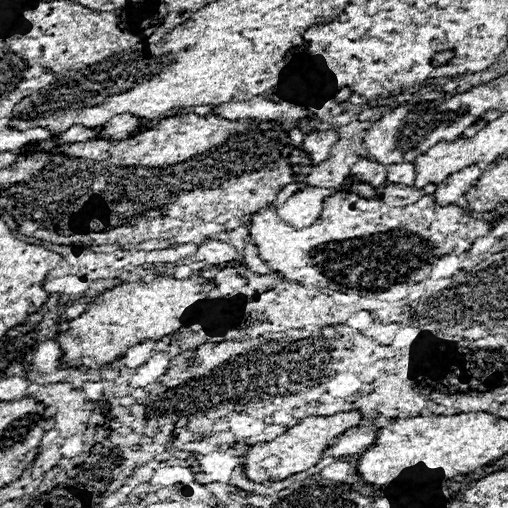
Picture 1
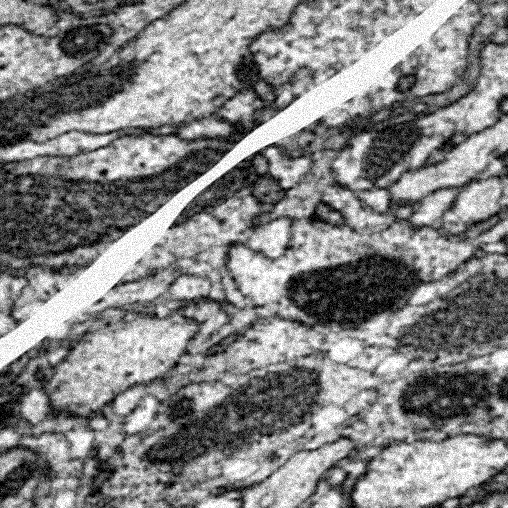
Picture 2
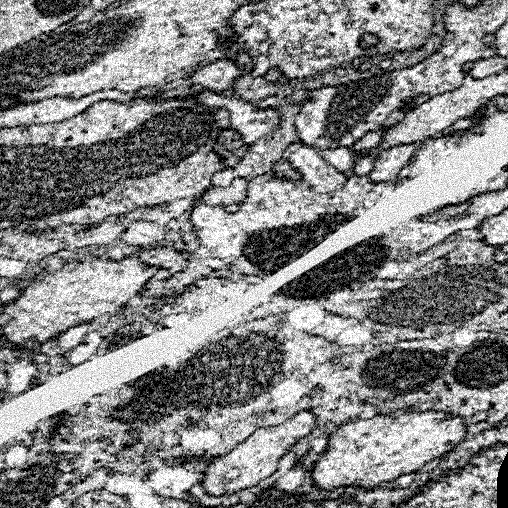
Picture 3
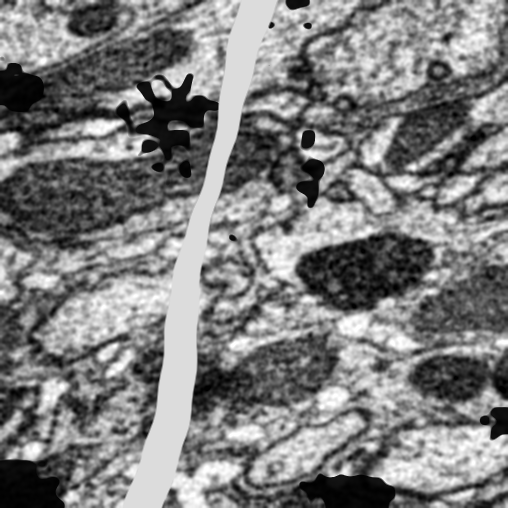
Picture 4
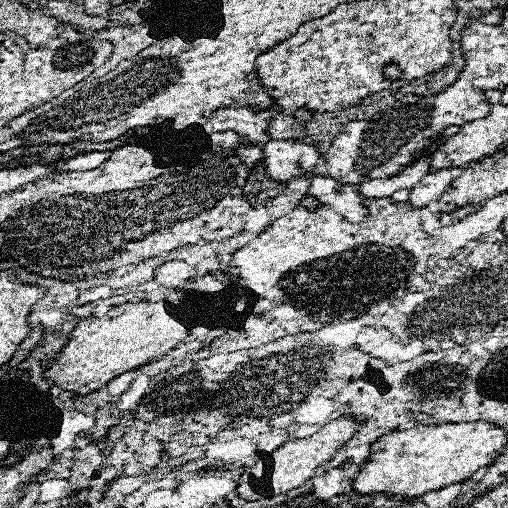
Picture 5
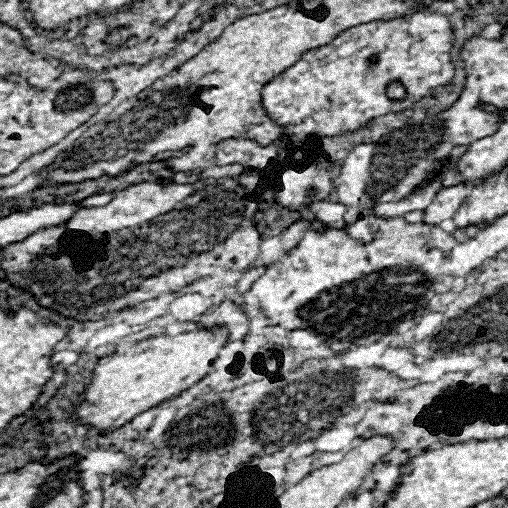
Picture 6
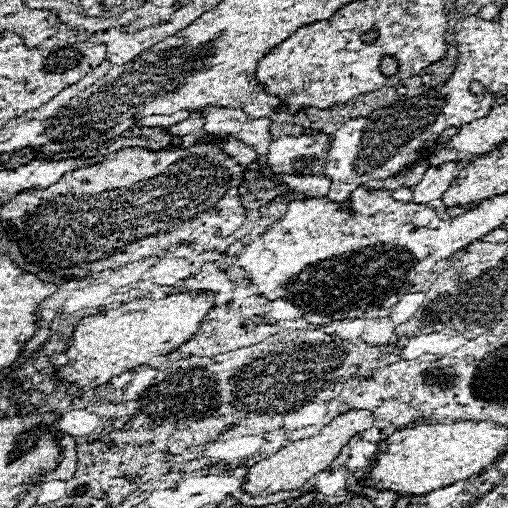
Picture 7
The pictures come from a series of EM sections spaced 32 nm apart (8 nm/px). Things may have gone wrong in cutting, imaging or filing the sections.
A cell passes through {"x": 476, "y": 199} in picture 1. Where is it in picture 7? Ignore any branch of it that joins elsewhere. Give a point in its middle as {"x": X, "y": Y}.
{"x": 504, "y": 171}

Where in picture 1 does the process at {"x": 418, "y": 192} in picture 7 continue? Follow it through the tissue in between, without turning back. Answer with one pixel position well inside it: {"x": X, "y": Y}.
{"x": 457, "y": 186}

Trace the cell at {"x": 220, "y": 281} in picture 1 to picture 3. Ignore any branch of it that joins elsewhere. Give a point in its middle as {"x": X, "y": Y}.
{"x": 168, "y": 260}

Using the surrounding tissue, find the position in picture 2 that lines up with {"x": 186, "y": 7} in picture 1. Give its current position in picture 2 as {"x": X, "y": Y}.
{"x": 132, "y": 25}

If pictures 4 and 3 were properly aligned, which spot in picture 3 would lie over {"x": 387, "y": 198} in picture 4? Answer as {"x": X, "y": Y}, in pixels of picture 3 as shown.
{"x": 328, "y": 175}

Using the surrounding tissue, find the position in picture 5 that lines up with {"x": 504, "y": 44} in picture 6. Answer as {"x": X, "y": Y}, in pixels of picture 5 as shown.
{"x": 501, "y": 27}

